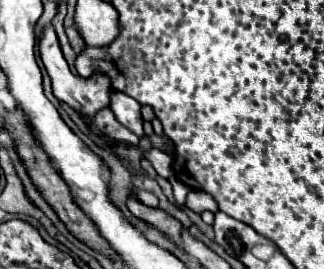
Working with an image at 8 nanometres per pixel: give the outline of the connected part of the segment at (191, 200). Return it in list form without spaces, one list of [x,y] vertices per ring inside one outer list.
[[[192,189],[192,191],[188,193],[186,205],[188,205],[192,211],[196,211],[196,213],[202,213],[202,211],[206,211],[206,209],[212,211],[212,213],[218,211],[218,203],[214,201],[214,197],[212,197],[210,193],[198,191],[198,189]]]

